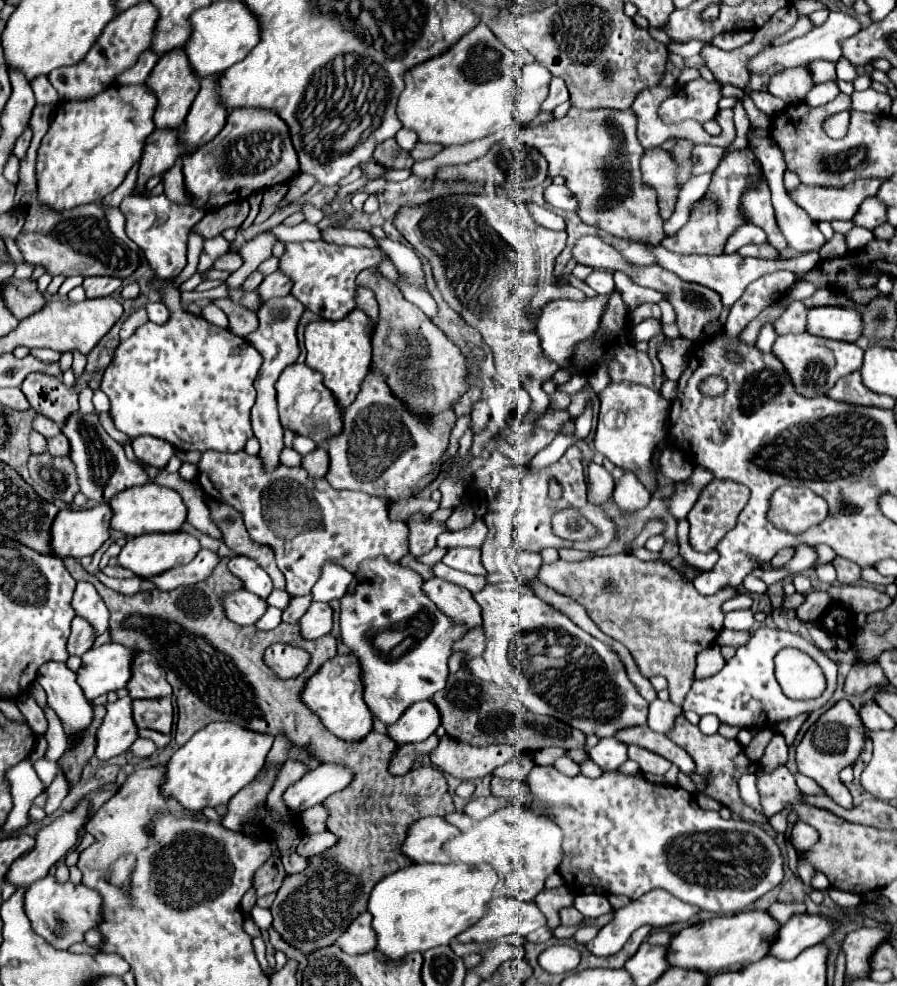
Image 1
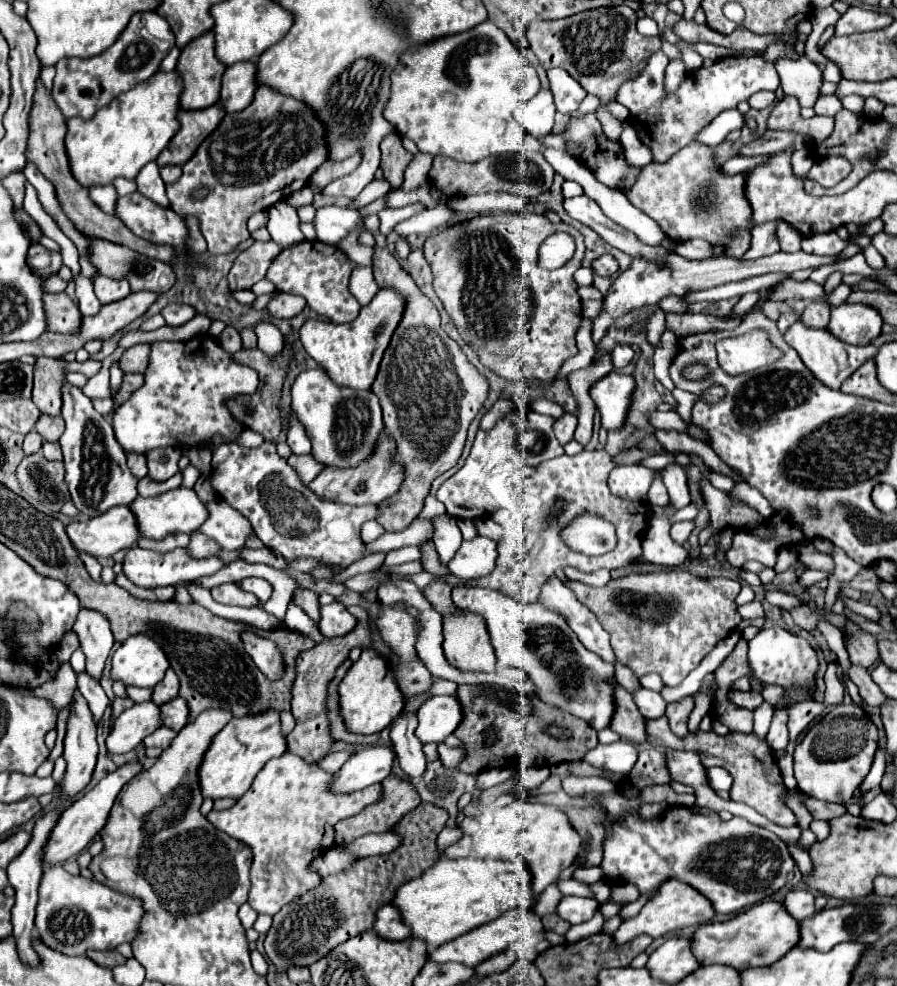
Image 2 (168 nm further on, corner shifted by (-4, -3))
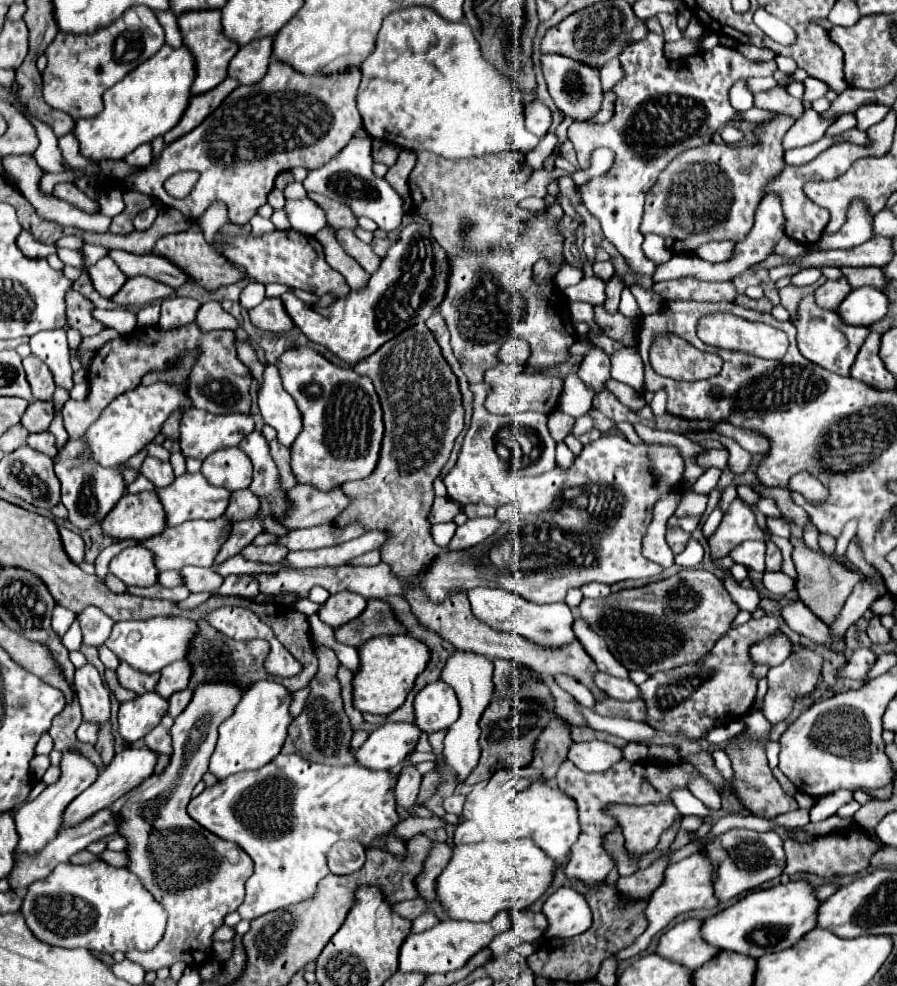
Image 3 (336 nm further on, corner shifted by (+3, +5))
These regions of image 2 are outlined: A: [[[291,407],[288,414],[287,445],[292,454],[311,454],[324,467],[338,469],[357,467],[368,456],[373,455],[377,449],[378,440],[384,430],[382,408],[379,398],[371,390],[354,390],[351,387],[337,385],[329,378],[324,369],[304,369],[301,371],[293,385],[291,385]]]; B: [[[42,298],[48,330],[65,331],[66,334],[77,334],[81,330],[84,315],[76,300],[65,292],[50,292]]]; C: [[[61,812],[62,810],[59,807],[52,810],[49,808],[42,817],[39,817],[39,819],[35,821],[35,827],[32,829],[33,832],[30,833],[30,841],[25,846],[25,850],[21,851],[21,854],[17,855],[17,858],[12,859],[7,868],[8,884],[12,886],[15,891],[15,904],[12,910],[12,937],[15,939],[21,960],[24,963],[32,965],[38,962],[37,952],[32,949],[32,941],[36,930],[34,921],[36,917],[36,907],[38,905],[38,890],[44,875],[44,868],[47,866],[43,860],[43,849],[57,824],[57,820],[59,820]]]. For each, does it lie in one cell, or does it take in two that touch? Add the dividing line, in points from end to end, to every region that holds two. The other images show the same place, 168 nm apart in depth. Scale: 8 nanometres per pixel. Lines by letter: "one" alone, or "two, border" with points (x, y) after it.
A: two, border (291, 410), (304, 426), (305, 434), (311, 445), (310, 453)
B: one
C: one

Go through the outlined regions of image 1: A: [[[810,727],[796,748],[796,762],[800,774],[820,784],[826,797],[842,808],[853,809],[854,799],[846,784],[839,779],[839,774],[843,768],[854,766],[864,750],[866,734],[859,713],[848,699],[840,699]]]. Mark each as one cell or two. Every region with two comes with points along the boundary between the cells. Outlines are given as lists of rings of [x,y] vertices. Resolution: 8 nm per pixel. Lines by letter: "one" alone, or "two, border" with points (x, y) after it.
A: one

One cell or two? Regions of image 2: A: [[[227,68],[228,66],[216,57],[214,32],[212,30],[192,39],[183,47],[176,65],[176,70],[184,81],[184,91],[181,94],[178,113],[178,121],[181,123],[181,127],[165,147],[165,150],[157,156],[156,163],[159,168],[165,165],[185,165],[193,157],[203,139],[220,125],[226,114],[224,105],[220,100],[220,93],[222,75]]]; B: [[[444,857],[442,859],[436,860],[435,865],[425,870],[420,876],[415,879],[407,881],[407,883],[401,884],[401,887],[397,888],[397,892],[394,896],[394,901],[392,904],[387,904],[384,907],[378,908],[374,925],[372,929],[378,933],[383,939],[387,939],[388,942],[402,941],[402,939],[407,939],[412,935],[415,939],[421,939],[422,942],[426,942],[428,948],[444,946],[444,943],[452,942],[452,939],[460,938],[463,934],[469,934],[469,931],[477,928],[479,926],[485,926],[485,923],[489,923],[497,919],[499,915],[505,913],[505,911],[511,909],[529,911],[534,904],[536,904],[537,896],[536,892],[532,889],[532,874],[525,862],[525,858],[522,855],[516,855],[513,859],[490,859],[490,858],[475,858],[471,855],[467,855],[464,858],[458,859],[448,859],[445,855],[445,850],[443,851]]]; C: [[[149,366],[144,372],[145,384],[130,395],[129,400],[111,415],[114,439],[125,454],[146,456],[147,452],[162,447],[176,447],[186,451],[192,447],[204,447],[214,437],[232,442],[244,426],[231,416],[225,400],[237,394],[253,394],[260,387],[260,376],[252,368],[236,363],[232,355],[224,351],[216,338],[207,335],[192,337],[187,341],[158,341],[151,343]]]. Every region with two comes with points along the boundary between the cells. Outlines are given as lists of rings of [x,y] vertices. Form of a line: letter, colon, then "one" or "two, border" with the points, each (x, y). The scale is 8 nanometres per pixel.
A: two, border (220, 101), (204, 108), (180, 110)
B: two, border (392, 905), (397, 908), (401, 920), (409, 928), (411, 934)
C: one

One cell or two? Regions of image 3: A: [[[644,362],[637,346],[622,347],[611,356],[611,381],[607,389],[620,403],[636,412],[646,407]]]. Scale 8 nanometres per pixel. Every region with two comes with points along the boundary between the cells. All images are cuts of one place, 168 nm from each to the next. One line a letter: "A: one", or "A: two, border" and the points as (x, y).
A: two, border (611, 378), (620, 380), (638, 392), (644, 393)

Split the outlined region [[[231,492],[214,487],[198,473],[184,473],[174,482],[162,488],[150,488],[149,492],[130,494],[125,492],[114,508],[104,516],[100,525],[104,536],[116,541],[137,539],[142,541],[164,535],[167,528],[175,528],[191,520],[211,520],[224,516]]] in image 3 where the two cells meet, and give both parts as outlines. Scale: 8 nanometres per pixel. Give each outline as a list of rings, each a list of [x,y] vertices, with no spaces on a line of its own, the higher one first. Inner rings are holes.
[[[184,473],[175,477],[174,482],[166,487],[154,488],[163,508],[163,514],[167,528],[175,528],[184,522],[191,520],[211,520],[224,516],[231,492],[220,487],[214,487],[206,482],[206,479],[198,473]]]
[[[154,488],[149,492],[125,492],[101,523],[104,536],[116,541],[137,539],[142,541],[166,533],[163,508]]]

